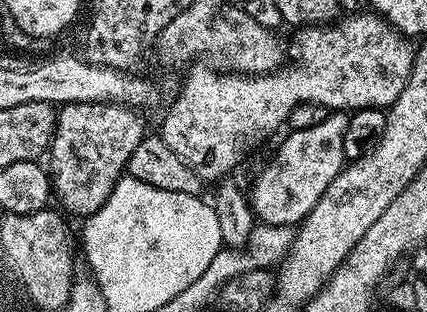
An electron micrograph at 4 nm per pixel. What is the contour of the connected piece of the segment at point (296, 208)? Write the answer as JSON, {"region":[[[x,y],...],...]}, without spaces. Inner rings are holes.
{"region":[[[333,111],[314,127],[295,129],[286,134],[288,137],[275,153],[275,162],[257,174],[249,188],[251,209],[262,224],[295,227],[313,211],[317,199],[325,195],[329,183],[333,183],[343,170],[343,139],[348,119],[346,112]]]}

